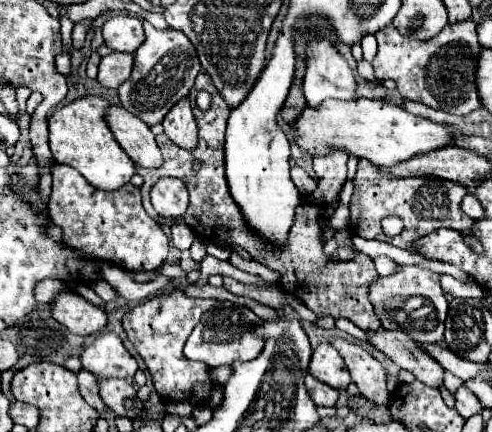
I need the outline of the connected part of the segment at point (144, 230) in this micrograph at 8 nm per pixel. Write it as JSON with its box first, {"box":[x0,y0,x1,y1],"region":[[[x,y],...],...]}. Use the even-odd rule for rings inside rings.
{"box":[49,165,169,271],"region":[[[53,165],[51,175],[53,175],[53,187],[51,187],[51,199],[49,199],[49,207],[51,207],[49,217],[53,219],[57,227],[63,229],[63,241],[69,247],[81,251],[85,257],[105,259],[127,271],[151,271],[163,265],[163,261],[167,259],[167,251],[169,251],[169,237],[163,233],[159,223],[155,223],[143,209],[139,187],[127,183],[121,189],[107,193],[107,191],[91,187],[81,177],[81,173],[65,165]]]}

